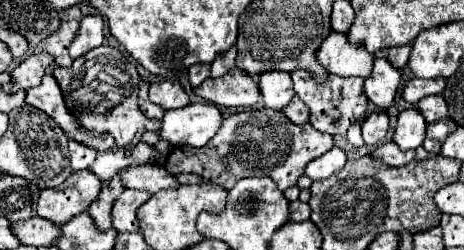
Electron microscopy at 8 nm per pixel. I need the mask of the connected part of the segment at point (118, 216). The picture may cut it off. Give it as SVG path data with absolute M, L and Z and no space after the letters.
M124 190L112 208L112 226L118 232L138 232L140 226L136 220L136 210L150 196L152 196L150 192L142 192L142 190Z

